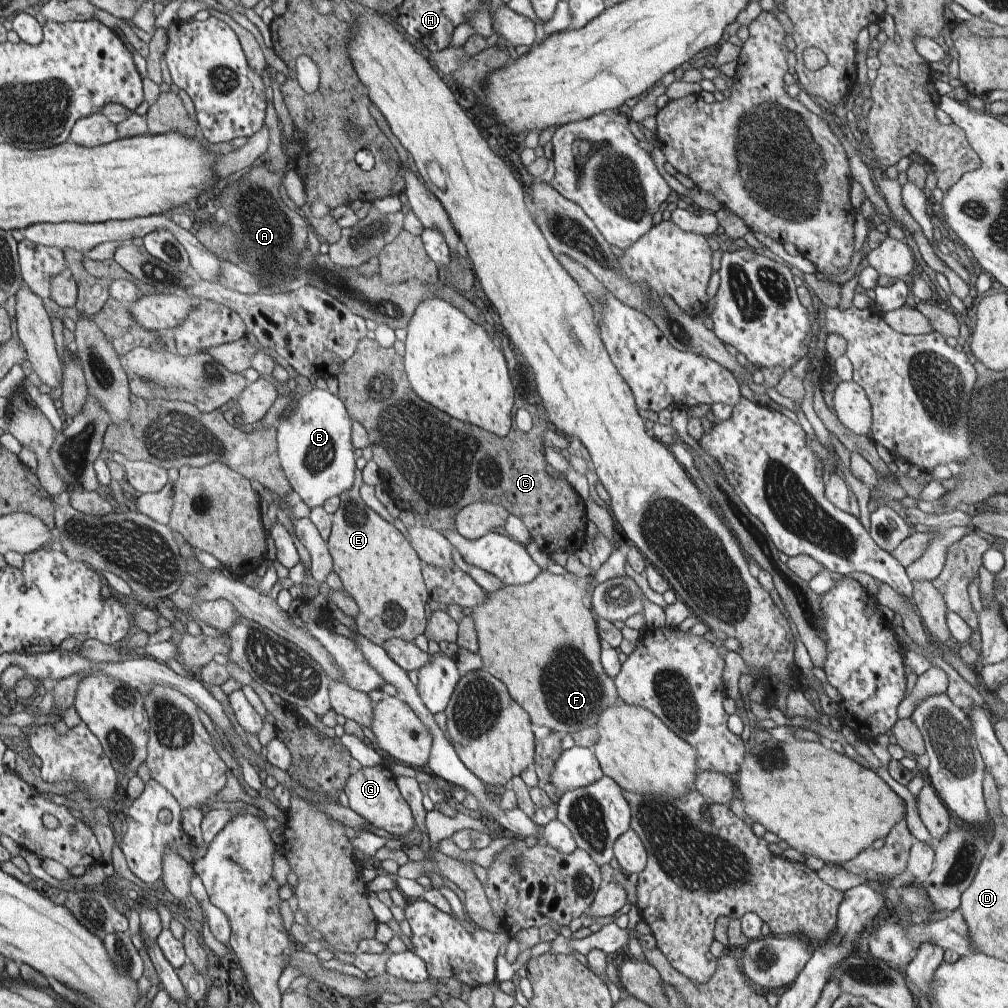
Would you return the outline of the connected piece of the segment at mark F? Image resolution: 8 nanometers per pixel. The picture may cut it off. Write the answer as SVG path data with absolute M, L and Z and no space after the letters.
M544 571L534 581L506 585L488 594L488 598L470 614L477 628L482 668L507 686L511 697L531 714L532 724L573 734L582 728L594 727L605 709L622 702L614 679L601 666L597 622L584 604L586 589L578 586L574 573L555 575Z

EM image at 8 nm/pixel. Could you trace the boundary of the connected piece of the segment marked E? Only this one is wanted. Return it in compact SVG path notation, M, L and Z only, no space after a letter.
M359 463L355 472L354 484L350 487L350 490L339 494L340 508L332 513L333 525L327 540L327 547L333 558L333 571L341 578L346 592L352 596L360 609L355 618L358 632L380 646L384 641L391 638L411 641L416 636L424 634L424 628L426 628L428 592L426 592L426 586L424 586L418 553L413 546L410 546L410 542L394 528L392 523L384 520L364 503L364 500L360 497L362 484L363 472L361 463Z

